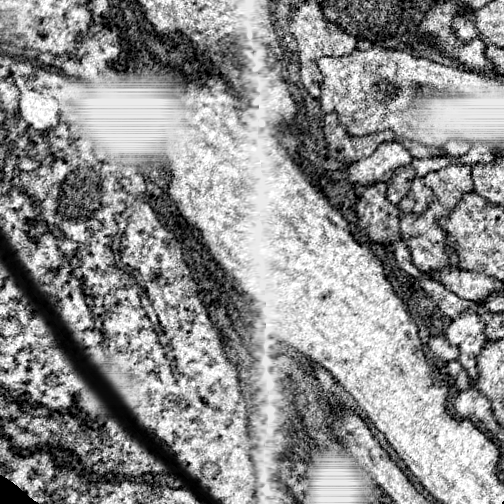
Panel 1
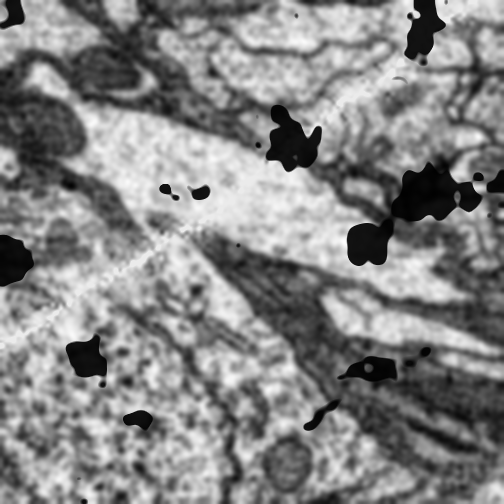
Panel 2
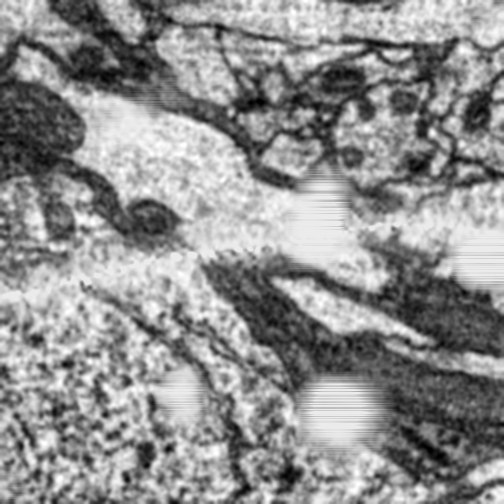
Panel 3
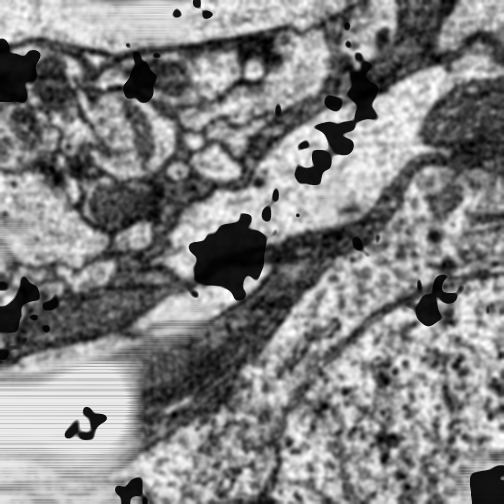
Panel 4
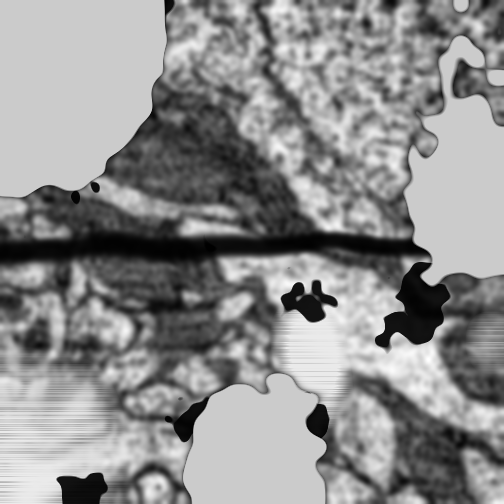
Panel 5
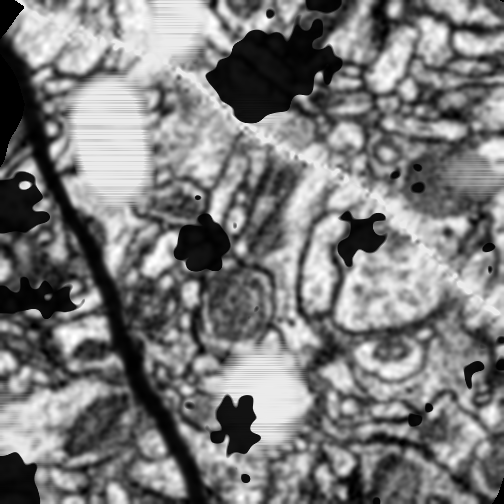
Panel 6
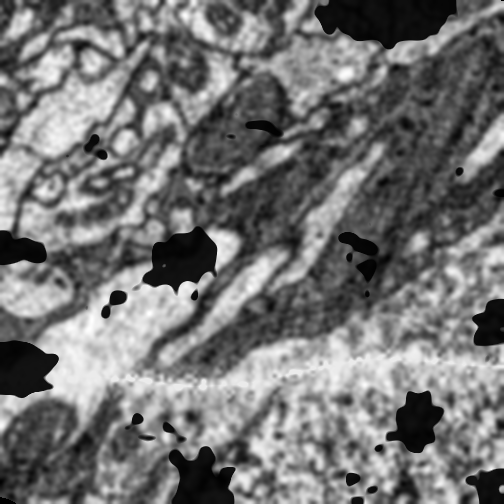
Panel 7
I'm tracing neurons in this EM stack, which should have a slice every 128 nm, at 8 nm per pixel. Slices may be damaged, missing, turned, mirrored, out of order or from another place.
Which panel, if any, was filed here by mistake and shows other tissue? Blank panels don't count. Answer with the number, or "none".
6

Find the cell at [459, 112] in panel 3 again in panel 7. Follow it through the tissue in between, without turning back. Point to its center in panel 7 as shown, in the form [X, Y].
[236, 10]

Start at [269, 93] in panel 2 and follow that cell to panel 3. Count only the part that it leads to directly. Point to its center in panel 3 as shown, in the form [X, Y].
[251, 56]

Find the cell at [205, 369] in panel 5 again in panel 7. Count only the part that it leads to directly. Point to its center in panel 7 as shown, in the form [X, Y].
[125, 140]

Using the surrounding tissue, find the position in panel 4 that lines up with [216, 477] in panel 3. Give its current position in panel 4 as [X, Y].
[295, 478]

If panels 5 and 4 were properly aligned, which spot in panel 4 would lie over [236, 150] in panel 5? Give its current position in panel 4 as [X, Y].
[237, 376]

